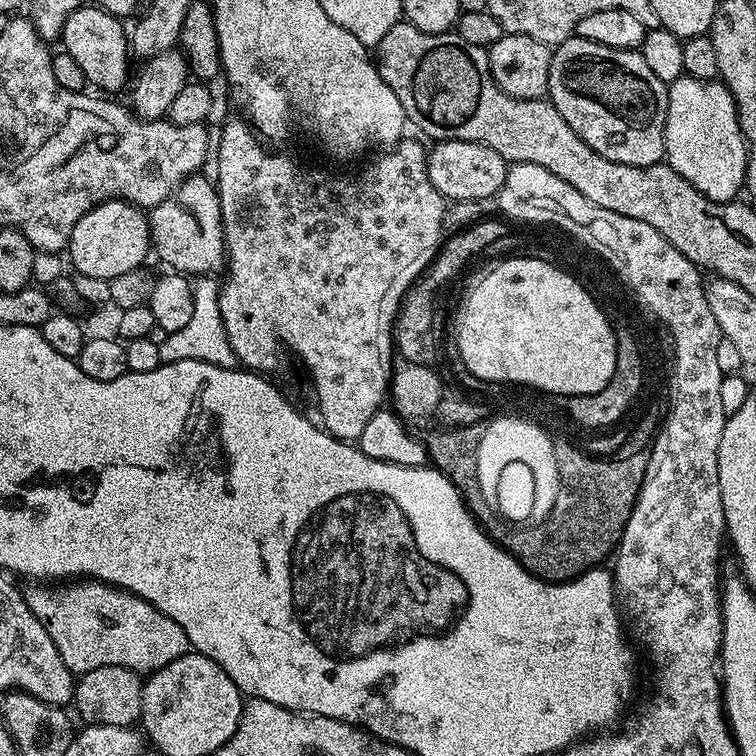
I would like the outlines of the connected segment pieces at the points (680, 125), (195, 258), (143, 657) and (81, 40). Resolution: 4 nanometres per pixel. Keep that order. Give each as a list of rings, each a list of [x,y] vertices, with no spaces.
[[[683,75],[668,85],[668,105],[666,106],[666,134],[664,135],[664,155],[666,163],[673,168],[694,190],[706,194],[714,202],[723,204],[735,201],[741,195],[746,174],[746,142],[738,126],[734,98],[730,90],[719,79],[699,80]]]
[[[204,174],[189,176],[180,183],[174,195],[151,209],[148,227],[152,230],[152,248],[169,264],[168,268],[199,278],[223,269],[226,264],[224,218],[216,185]]]
[[[80,578],[55,586],[32,586],[32,589],[27,589],[26,599],[32,613],[39,618],[42,626],[46,626],[50,638],[54,638],[54,646],[58,646],[62,662],[66,662],[74,674],[83,674],[104,666],[126,667],[139,674],[151,674],[174,662],[174,658],[182,658],[190,650],[186,630],[182,630],[174,618],[166,618],[166,614],[162,614],[162,610],[155,608],[150,601],[138,598],[133,592],[127,592],[125,588],[118,588],[114,584]]]
[[[85,6],[74,10],[74,14],[66,18],[66,26],[62,33],[63,51],[68,52],[70,58],[74,58],[74,62],[78,62],[82,74],[86,74],[89,85],[104,94],[122,91],[124,83],[126,88],[130,80],[130,36],[126,28],[124,32],[120,24],[123,24],[121,17],[111,16],[105,8]]]

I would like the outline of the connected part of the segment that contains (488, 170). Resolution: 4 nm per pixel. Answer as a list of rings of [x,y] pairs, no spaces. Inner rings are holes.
[[[442,140],[431,146],[433,148],[427,149],[428,173],[434,188],[444,195],[445,201],[491,201],[506,182],[509,161],[504,160],[498,150],[490,150],[490,146],[461,140]]]

